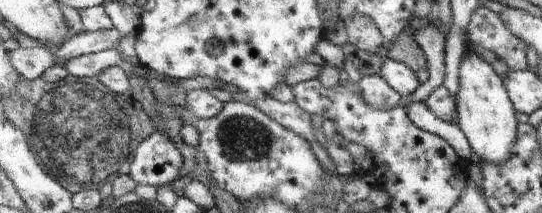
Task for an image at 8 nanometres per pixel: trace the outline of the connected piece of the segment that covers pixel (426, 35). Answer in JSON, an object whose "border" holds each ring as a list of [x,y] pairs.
{"border":[[[431,21],[426,26],[419,28],[409,36],[421,46],[426,57],[428,80],[419,85],[415,91],[405,97],[401,97],[399,107],[408,112],[408,104],[424,101],[438,85],[443,83],[446,74],[446,35]]]}

